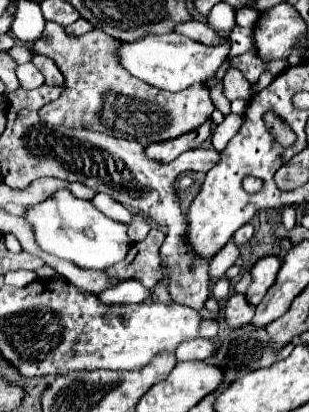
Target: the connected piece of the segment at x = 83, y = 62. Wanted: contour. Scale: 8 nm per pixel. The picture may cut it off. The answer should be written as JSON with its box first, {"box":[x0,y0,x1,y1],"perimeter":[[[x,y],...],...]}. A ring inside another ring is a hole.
{"box":[34,21,212,147],"perimeter":[[[48,21],[42,39],[34,43],[34,53],[50,57],[64,75],[64,91],[58,101],[52,101],[40,109],[42,121],[64,127],[88,127],[112,137],[136,141],[144,147],[168,139],[176,139],[196,127],[204,125],[212,117],[212,101],[208,89],[202,83],[190,85],[178,93],[160,91],[124,71],[116,59],[112,59],[112,47],[116,39],[108,37],[100,29],[92,29],[82,37],[68,35],[64,27]]]}

